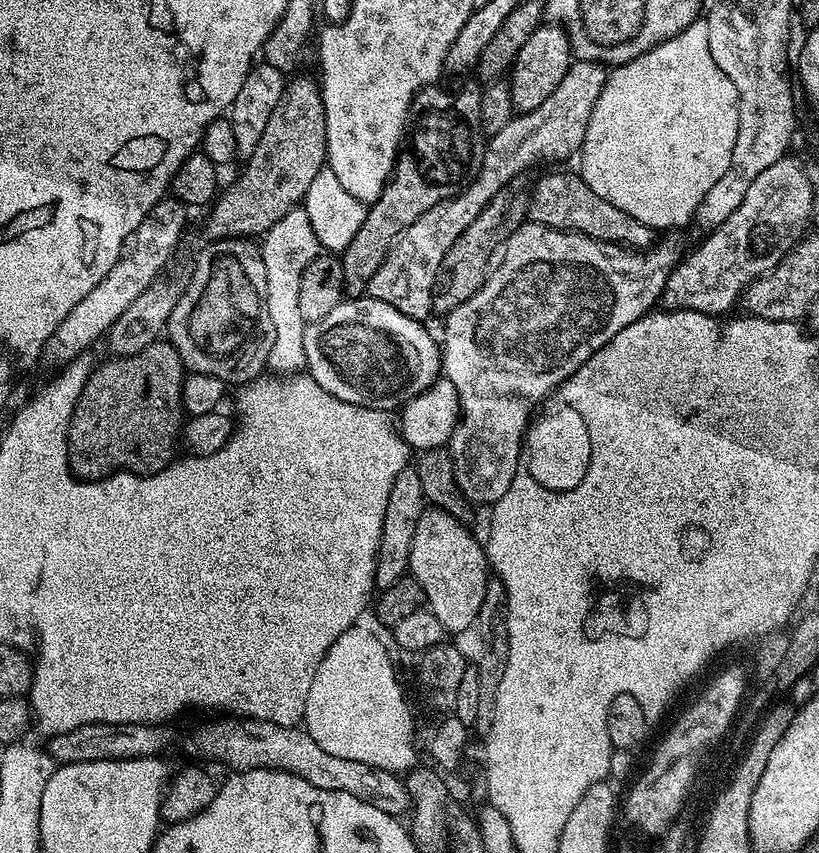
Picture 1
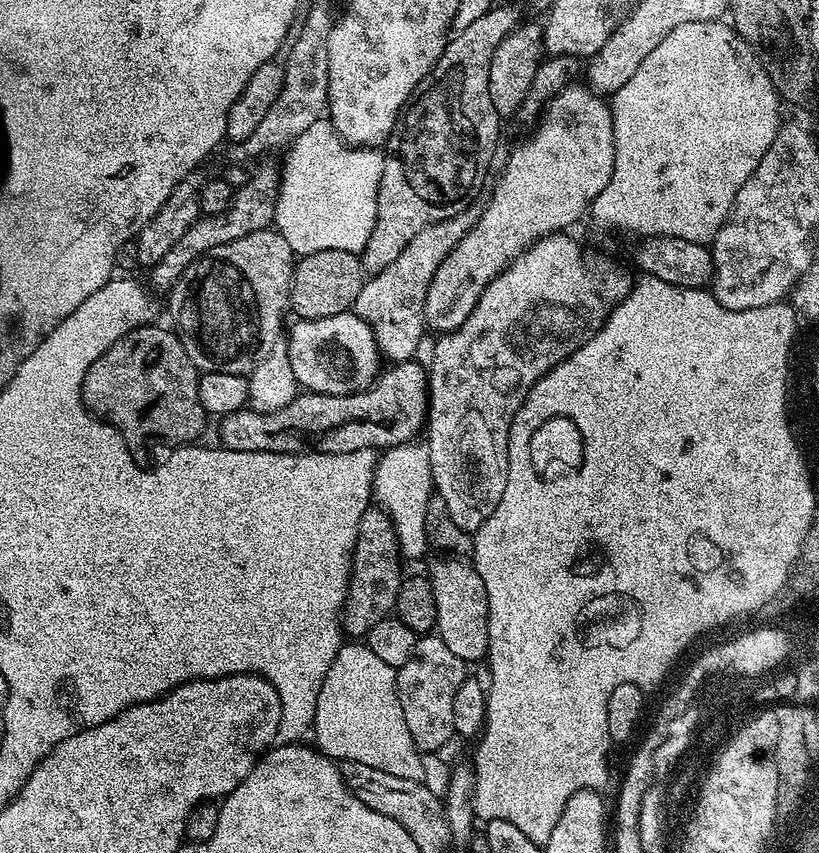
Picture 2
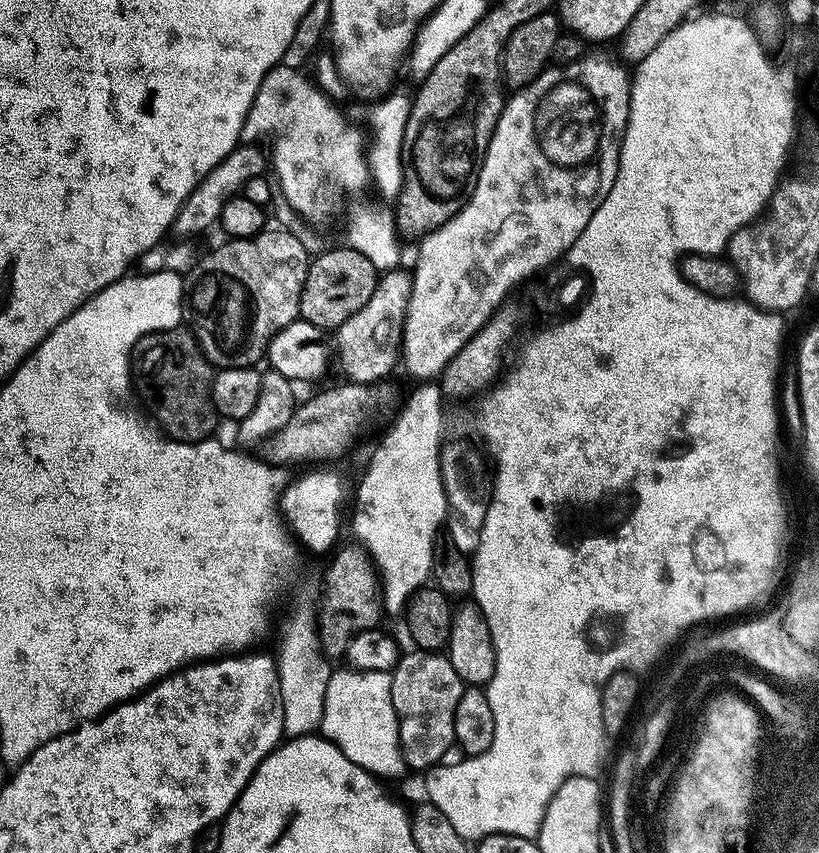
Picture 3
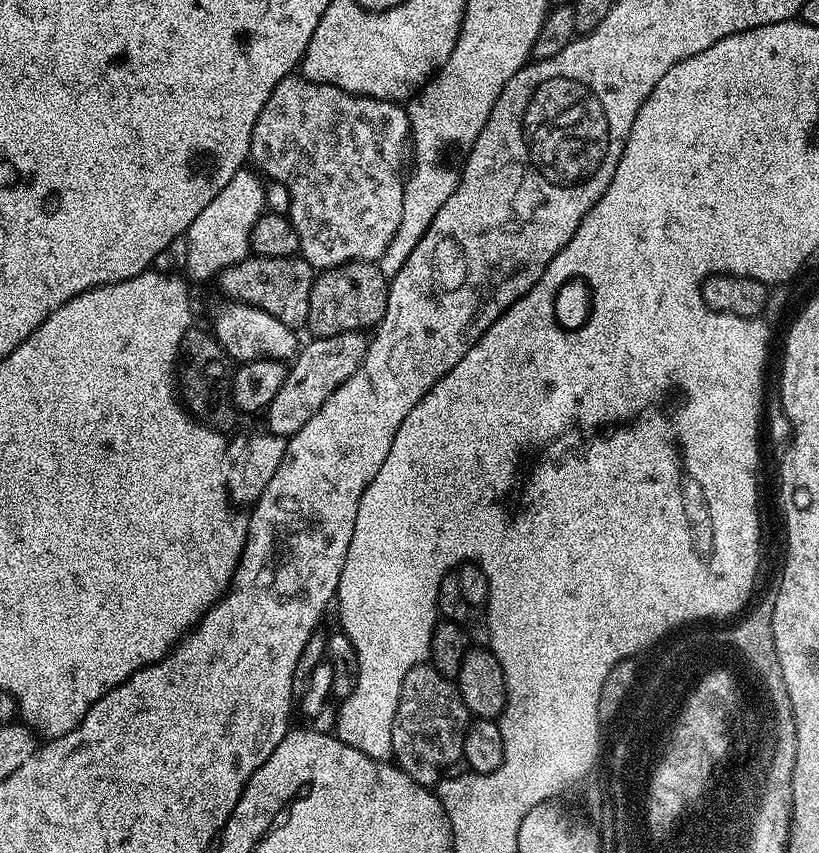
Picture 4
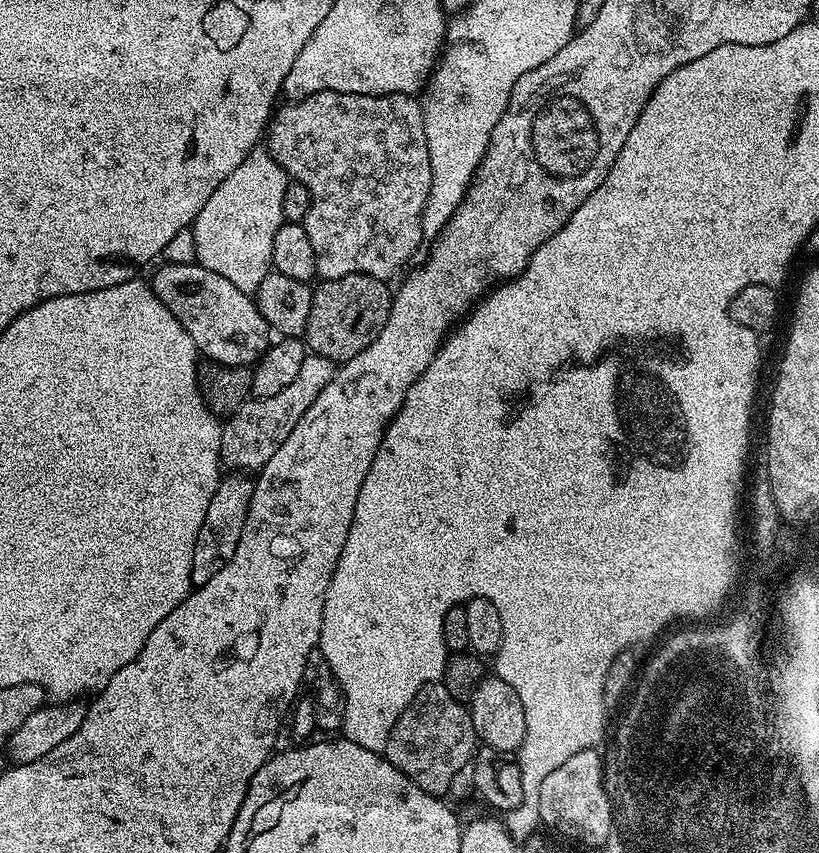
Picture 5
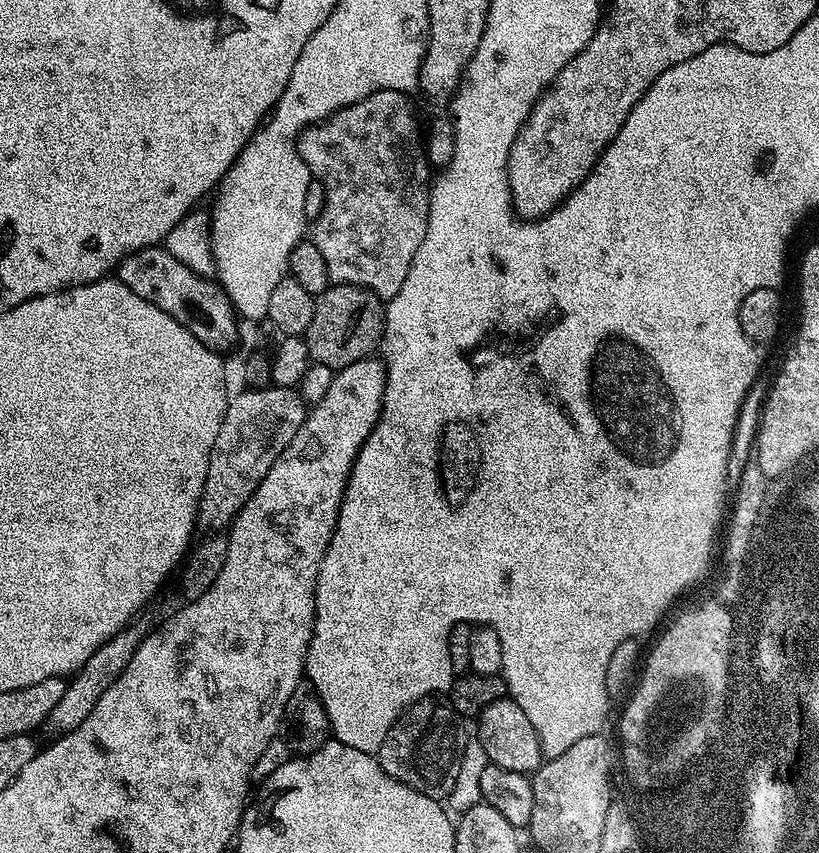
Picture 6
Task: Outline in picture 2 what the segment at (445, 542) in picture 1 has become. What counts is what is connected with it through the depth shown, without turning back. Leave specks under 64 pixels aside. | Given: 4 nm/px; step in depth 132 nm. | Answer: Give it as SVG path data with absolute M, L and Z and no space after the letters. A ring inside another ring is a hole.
M445 555L432 564L430 579L434 590L436 607L435 635L446 642L453 654L458 654L466 662L483 661L488 654L488 599L486 586L467 559L455 555Z

